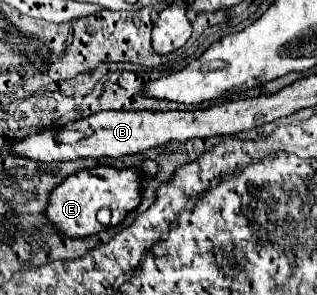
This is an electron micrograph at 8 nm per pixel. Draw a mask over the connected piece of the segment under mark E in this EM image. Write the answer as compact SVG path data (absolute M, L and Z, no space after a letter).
M96 166L80 170L68 176L60 186L56 186L44 210L46 220L56 228L60 236L66 238L84 238L98 234L104 226L98 222L96 214L100 208L110 208L112 226L120 224L124 216L134 210L140 202L140 186L138 186L138 170L116 170L112 166Z

